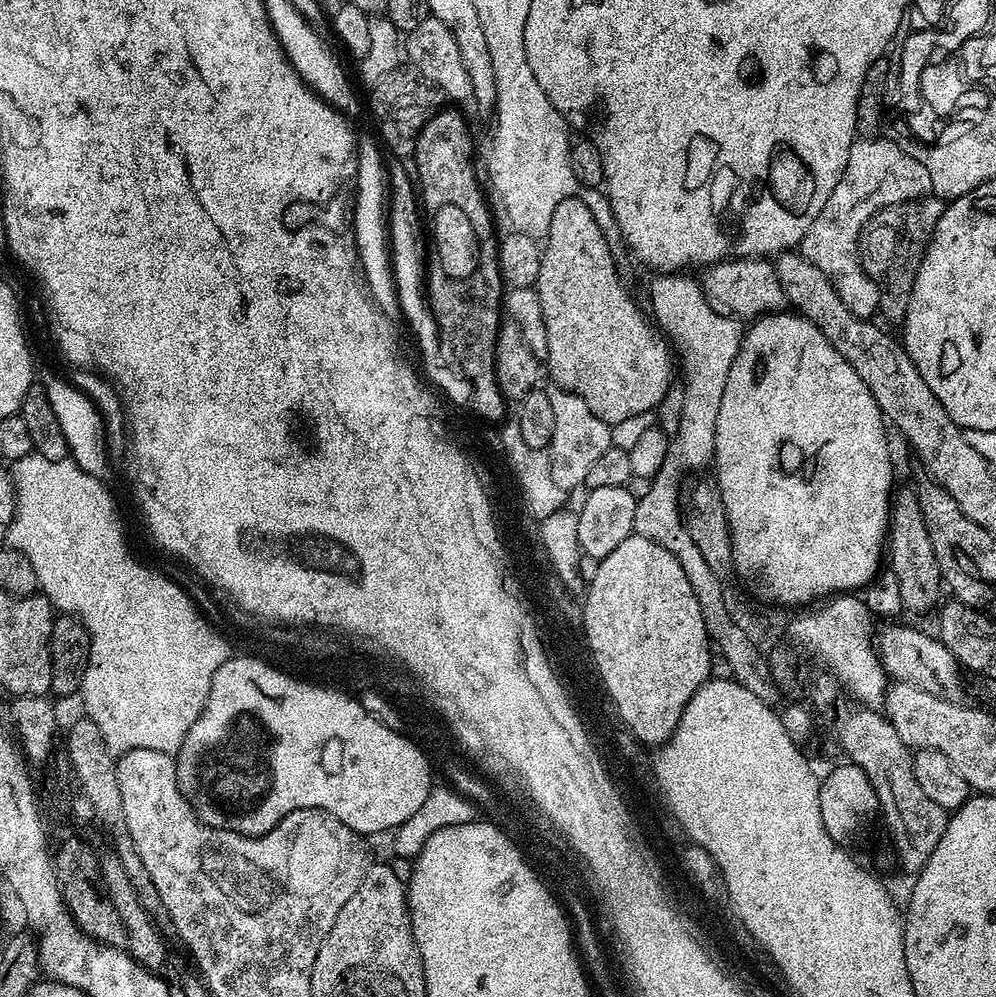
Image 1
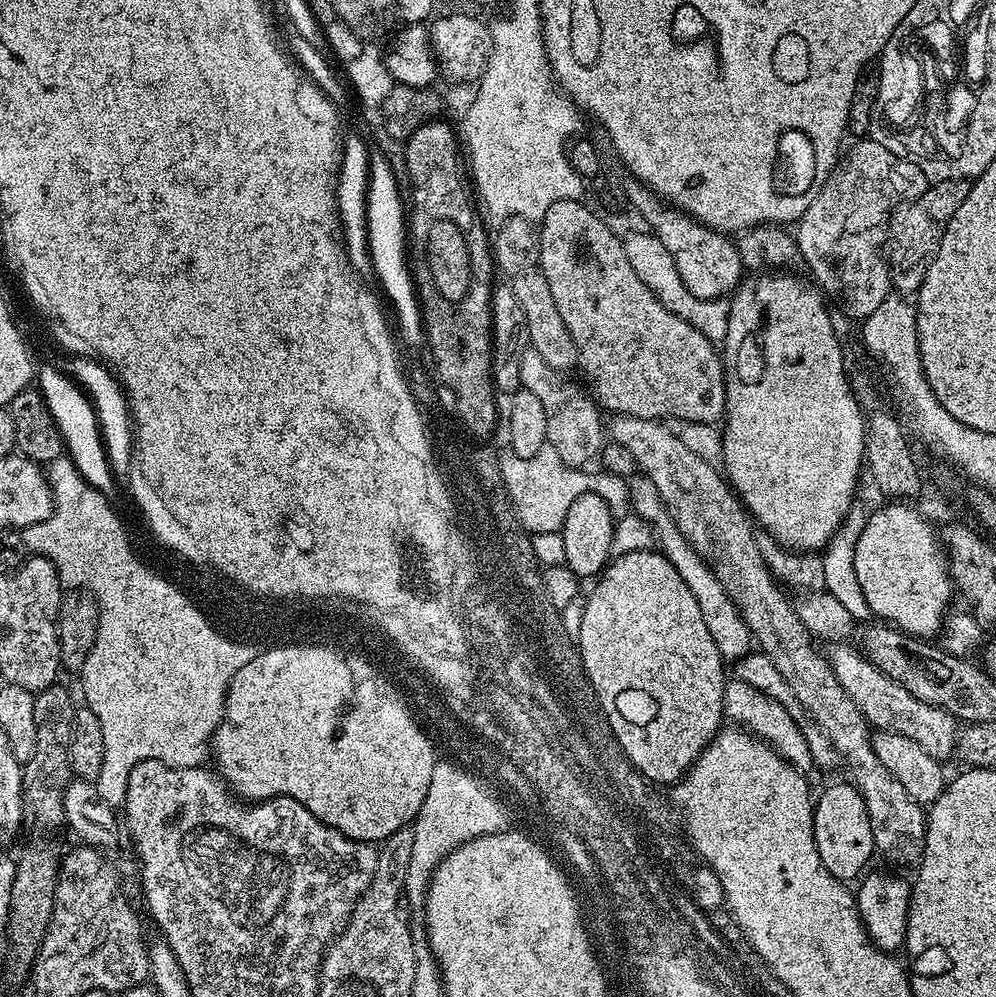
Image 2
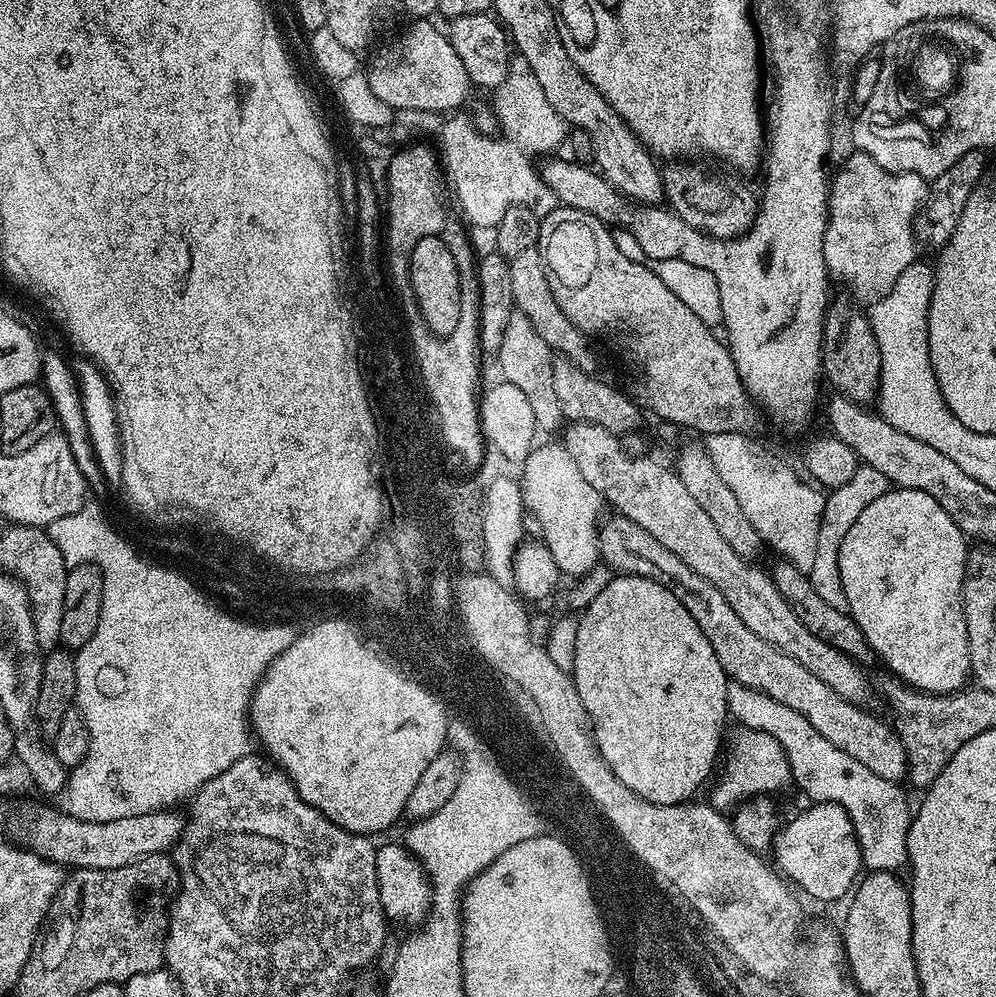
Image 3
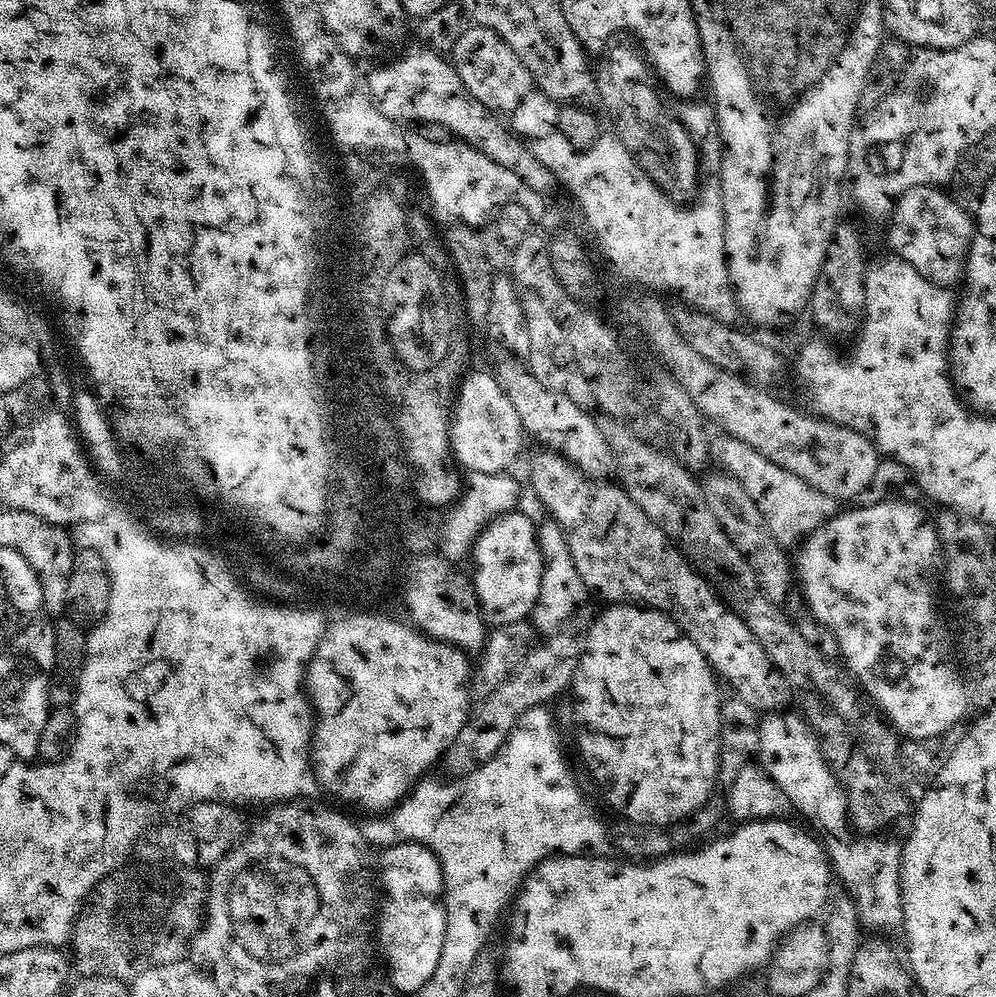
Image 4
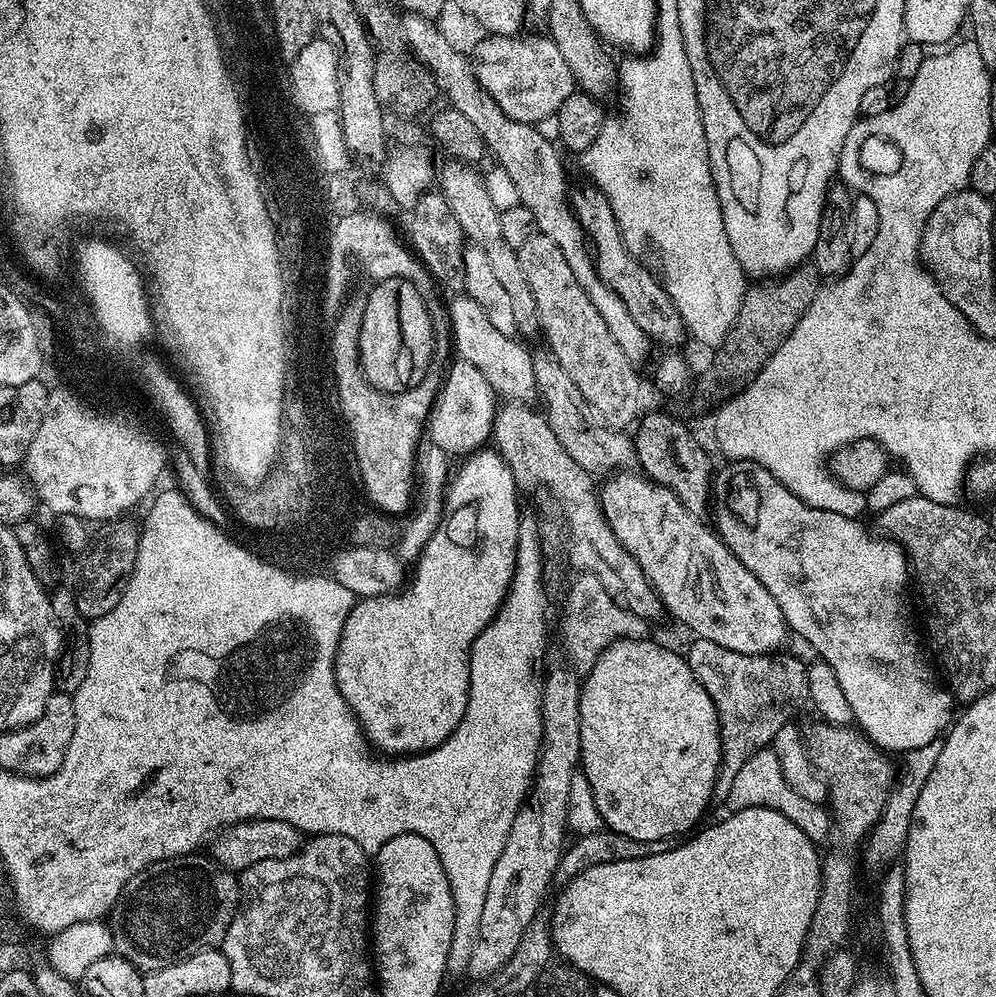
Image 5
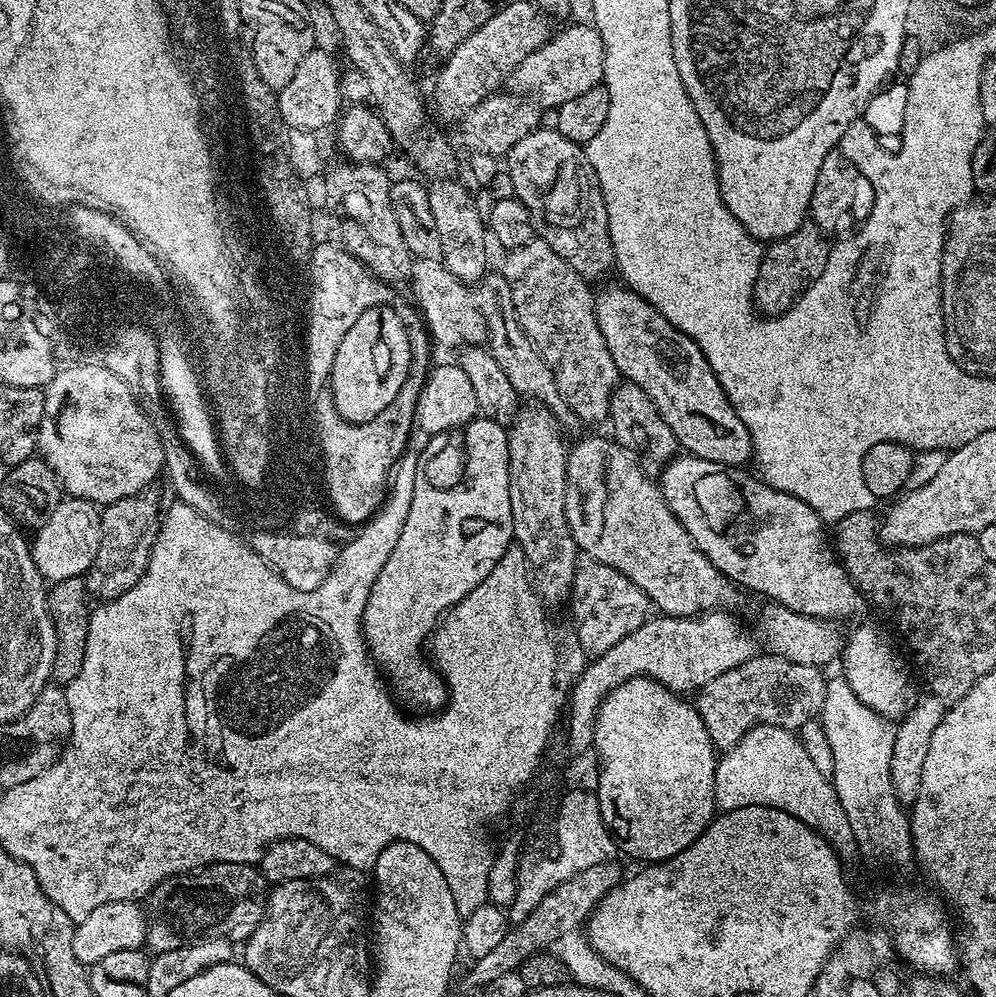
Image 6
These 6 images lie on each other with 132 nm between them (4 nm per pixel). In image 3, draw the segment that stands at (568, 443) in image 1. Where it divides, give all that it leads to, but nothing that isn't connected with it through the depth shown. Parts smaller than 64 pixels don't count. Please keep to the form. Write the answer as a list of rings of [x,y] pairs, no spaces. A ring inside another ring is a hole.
[[[513,311],[506,322],[506,334],[502,334],[502,346],[498,363],[500,372],[507,383],[518,386],[522,394],[530,402],[530,410],[534,410],[536,427],[541,433],[552,432],[565,423],[562,410],[558,406],[558,394],[554,394],[554,378],[552,377],[552,361],[554,353],[543,338],[534,330],[530,318],[526,314]],[[560,424],[560,425],[559,425]]]

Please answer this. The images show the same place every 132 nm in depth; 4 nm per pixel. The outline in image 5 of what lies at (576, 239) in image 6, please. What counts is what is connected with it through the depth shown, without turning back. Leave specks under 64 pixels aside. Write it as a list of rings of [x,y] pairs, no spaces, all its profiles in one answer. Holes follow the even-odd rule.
[[[585,183],[585,188],[580,188],[571,193],[572,211],[575,212],[580,224],[584,227],[584,234],[588,237],[588,242],[596,261],[596,272],[602,278],[618,298],[626,305],[626,310],[630,310],[634,322],[642,326],[642,330],[657,345],[660,346],[680,346],[686,340],[686,329],[682,322],[682,314],[674,306],[670,294],[662,287],[656,279],[651,268],[647,264],[640,263],[632,251],[626,246],[626,242],[620,233],[618,222],[614,218],[614,210],[610,202],[605,198],[603,192],[595,184]]]

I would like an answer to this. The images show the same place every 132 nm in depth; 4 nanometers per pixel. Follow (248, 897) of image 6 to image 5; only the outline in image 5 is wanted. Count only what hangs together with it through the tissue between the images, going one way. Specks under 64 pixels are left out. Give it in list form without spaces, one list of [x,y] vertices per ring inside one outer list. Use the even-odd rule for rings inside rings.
[[[211,858],[201,864],[184,863],[188,862],[159,860],[134,874],[122,890],[118,910],[111,913],[115,951],[145,974],[185,960],[204,948],[223,945],[226,930],[240,911],[237,873]]]

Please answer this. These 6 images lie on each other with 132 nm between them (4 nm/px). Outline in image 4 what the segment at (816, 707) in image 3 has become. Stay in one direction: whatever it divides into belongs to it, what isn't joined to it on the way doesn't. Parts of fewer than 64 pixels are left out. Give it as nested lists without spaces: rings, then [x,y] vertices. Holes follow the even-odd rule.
[[[536,451],[540,452],[534,453],[528,464],[528,480],[532,483],[532,492],[544,503],[545,510],[549,512],[547,515],[556,522],[564,535],[574,568],[581,575],[586,588],[605,596],[605,601],[608,602],[631,602],[667,612],[679,624],[680,631],[690,637],[698,650],[702,650],[713,672],[725,685],[728,683],[732,687],[729,689],[735,695],[742,697],[749,706],[757,710],[783,709],[787,705],[784,703],[788,696],[790,700],[790,687],[786,677],[773,667],[761,642],[750,632],[746,620],[728,604],[719,604],[712,597],[703,578],[684,561],[685,553],[673,543],[669,533],[655,524],[642,510],[642,506],[638,506],[638,502],[634,502],[634,498],[624,492],[619,483],[608,478],[587,476],[557,452]]]

